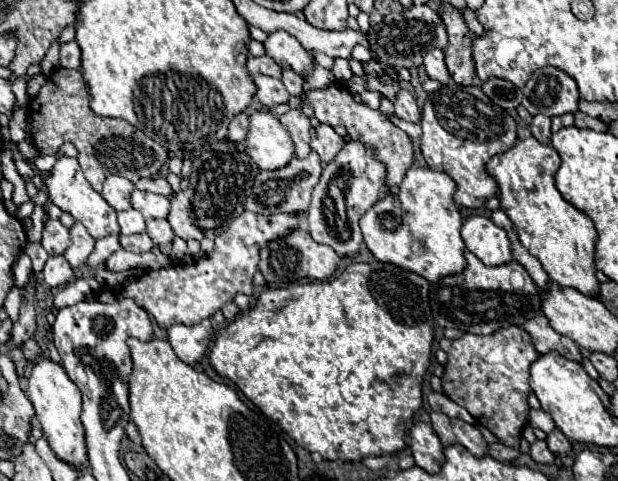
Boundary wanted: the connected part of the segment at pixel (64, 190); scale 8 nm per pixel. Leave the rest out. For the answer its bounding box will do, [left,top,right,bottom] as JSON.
[45,154,119,238]

